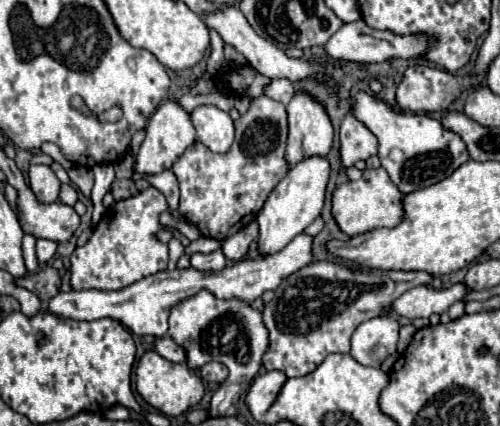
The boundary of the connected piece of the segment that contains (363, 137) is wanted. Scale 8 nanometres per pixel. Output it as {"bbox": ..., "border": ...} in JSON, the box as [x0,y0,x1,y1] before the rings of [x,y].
{"bbox":[340,113,378,169],"border":[[[346,113],[342,127],[340,127],[340,165],[342,169],[354,167],[356,161],[366,161],[368,157],[378,153],[376,137],[352,117],[352,113]]]}

